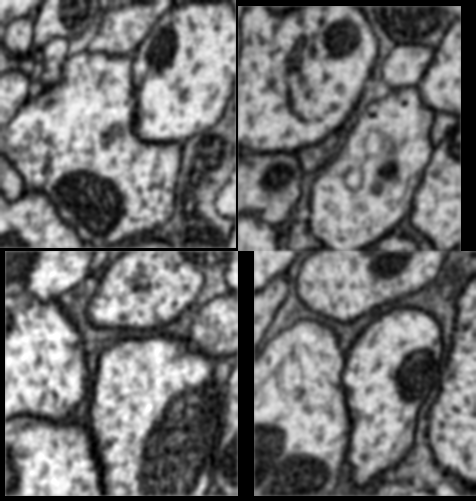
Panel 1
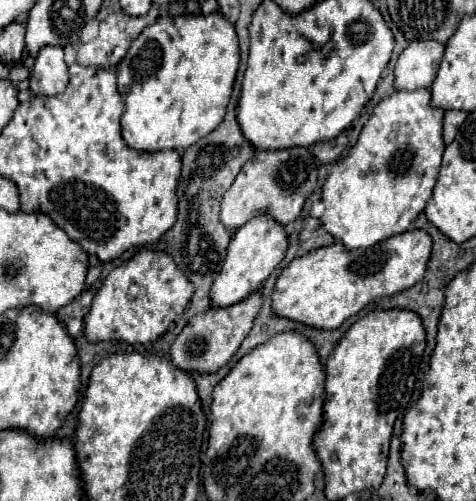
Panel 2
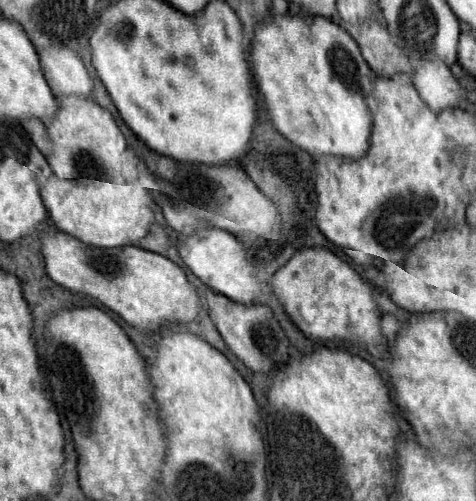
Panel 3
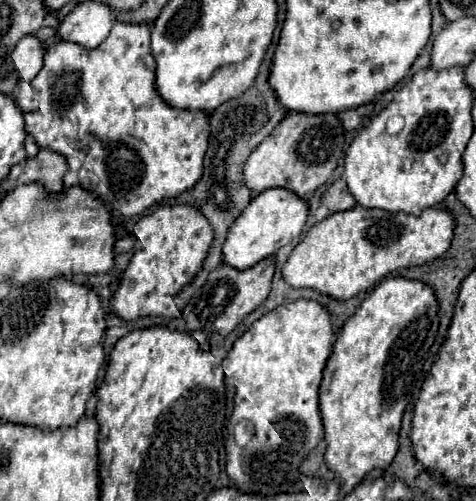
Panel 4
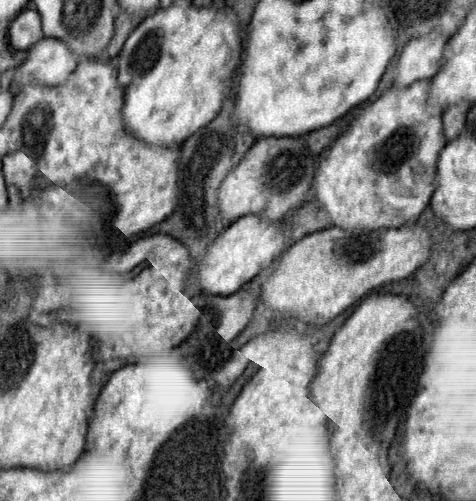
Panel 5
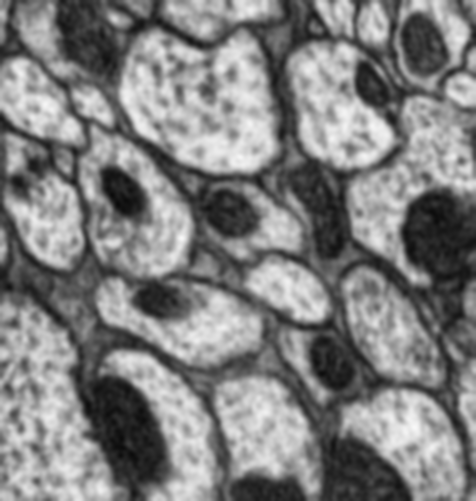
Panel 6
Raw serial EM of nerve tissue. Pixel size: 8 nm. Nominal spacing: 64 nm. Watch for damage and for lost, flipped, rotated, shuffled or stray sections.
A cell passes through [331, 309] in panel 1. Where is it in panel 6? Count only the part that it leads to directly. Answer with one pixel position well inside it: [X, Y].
[191, 323]

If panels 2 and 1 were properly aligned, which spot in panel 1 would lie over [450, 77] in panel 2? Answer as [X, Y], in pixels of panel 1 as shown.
[436, 85]

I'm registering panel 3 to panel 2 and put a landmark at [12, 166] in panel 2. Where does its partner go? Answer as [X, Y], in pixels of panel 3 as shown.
[471, 174]

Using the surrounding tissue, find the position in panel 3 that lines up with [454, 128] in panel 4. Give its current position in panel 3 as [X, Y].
[72, 166]

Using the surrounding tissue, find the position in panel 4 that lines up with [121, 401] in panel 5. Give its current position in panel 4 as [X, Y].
[126, 368]

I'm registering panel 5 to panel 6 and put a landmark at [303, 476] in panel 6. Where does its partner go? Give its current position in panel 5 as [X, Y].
[238, 458]

